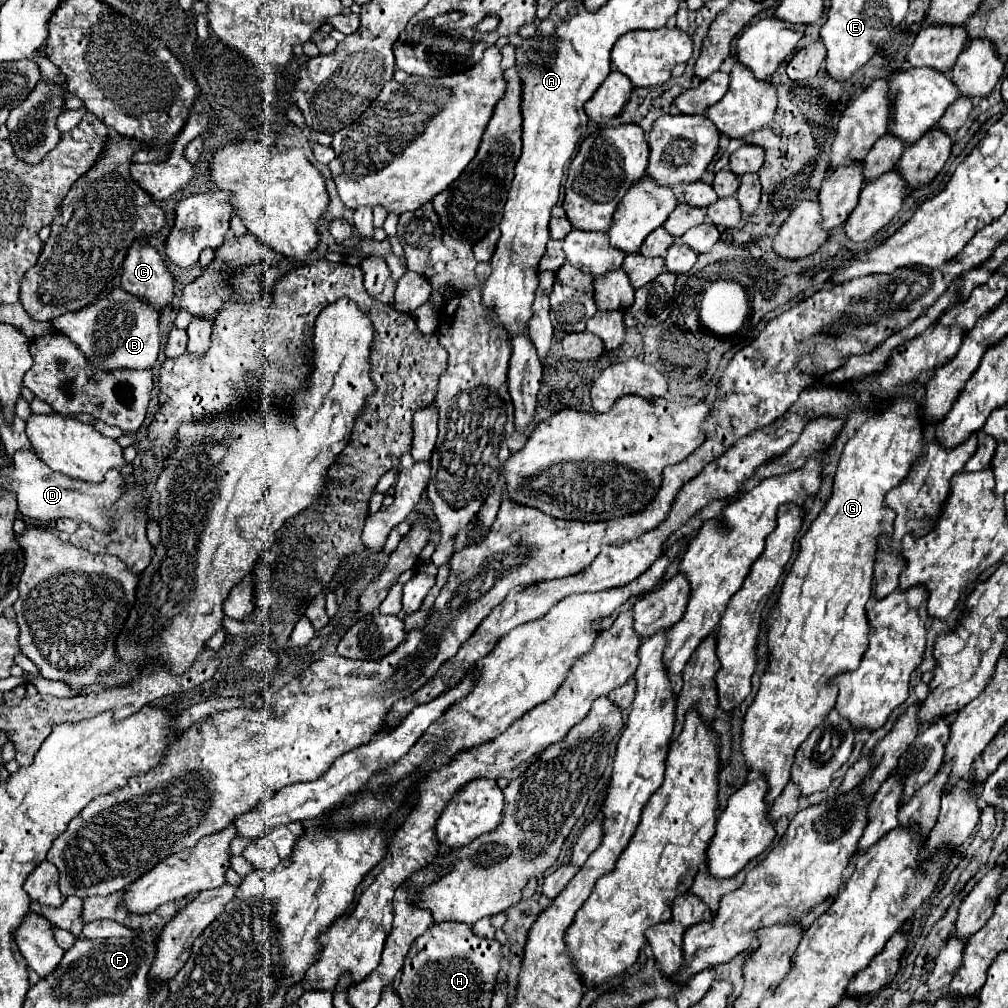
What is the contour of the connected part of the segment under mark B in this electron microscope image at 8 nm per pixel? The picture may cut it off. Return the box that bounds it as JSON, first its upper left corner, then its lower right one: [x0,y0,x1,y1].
[51,288,161,370]

